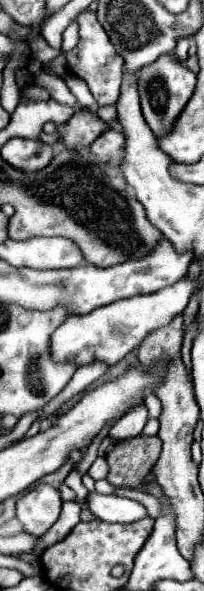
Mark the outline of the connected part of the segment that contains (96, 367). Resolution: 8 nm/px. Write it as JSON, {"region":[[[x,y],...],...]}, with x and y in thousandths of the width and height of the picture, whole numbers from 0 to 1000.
{"region":[[[456,614],[446,621],[387,621],[387,624],[368,628],[358,641],[338,645],[338,651],[328,651],[250,682],[230,682],[230,685],[211,689],[211,702],[221,702],[221,706],[260,702],[309,682],[328,682],[358,668],[417,662],[417,658],[426,658],[456,645],[475,645],[515,628],[525,628],[525,618],[505,618],[505,614]]]}

